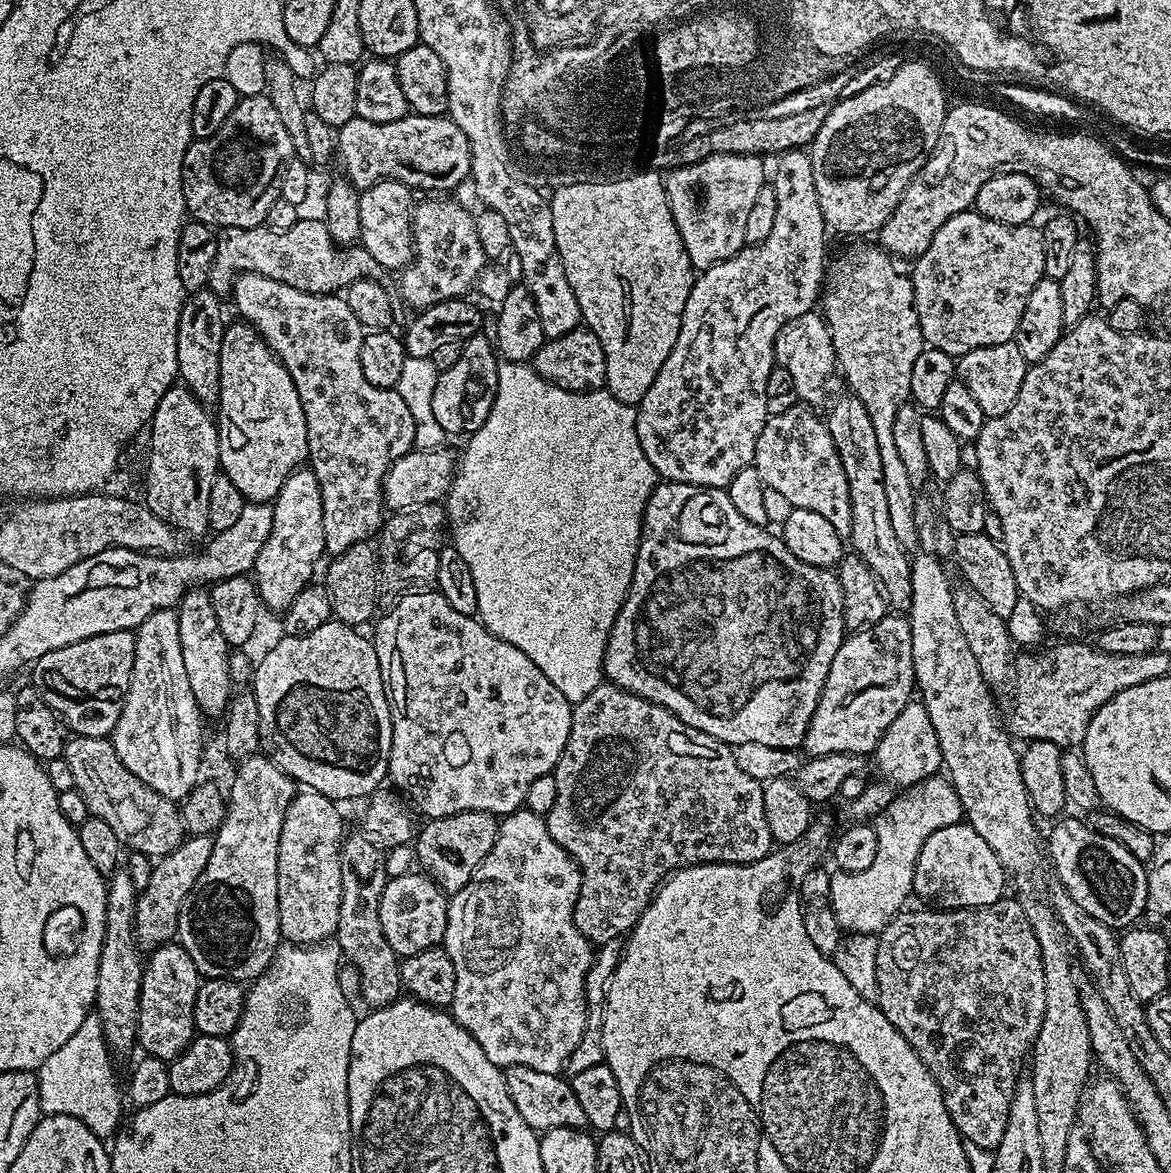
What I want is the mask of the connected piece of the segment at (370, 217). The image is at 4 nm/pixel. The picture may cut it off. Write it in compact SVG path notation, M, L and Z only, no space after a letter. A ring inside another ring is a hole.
M379 180L360 192L358 218L360 219L359 243L368 251L370 258L380 264L381 269L408 267L413 257L412 212L413 193L397 180Z

